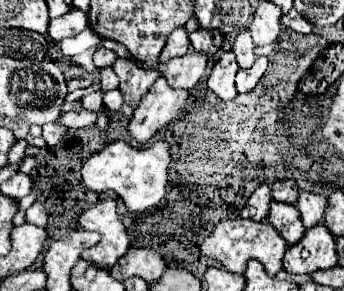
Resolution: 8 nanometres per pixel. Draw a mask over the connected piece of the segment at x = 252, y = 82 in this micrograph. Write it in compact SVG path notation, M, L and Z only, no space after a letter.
M265 56L257 58L255 64L253 64L249 70L239 70L239 72L237 72L237 82L235 82L237 92L239 92L239 94L251 92L251 90L257 86L259 78L265 74L265 70L267 70L267 58L265 58Z

